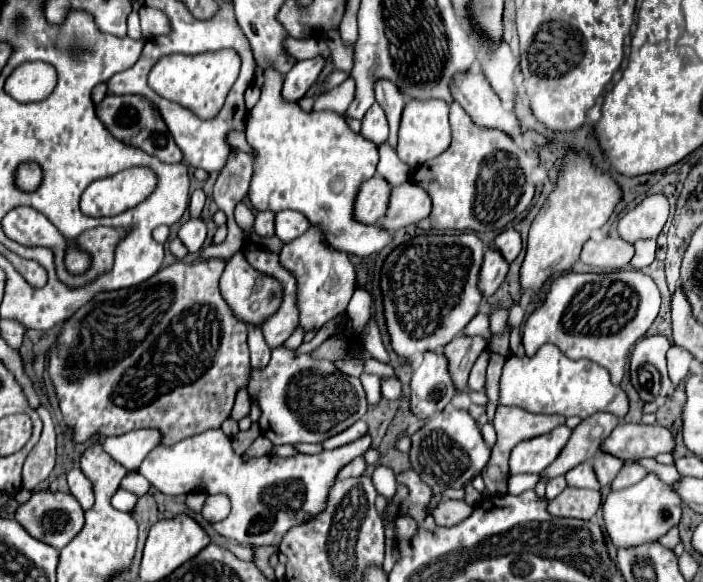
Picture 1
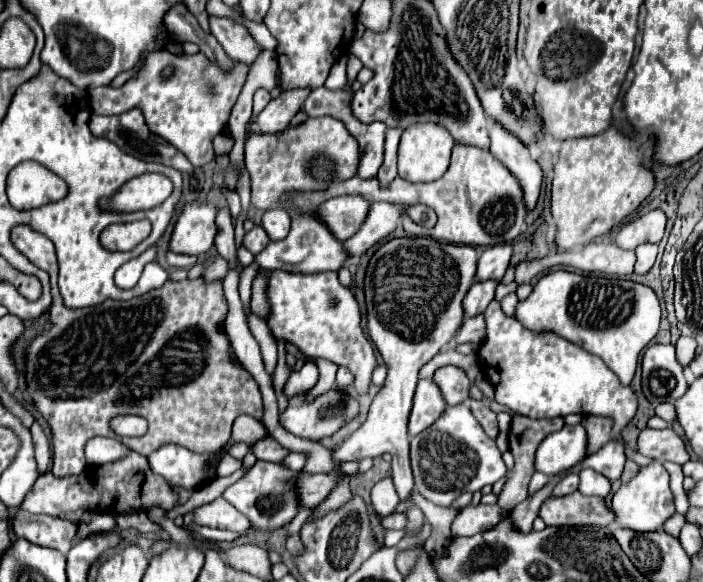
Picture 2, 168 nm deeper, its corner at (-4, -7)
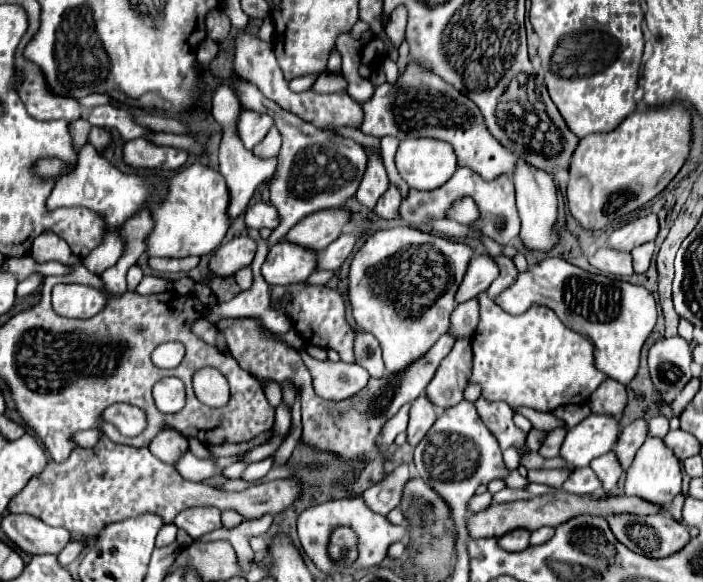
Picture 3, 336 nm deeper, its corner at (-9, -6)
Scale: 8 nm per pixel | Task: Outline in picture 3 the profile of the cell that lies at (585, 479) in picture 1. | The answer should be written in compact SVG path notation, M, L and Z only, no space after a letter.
M609 451L609 453L593 459L591 469L593 469L593 471L597 473L597 477L603 481L603 489L605 489L605 491L611 491L611 489L617 485L621 473L623 473L621 463L617 463L615 451Z

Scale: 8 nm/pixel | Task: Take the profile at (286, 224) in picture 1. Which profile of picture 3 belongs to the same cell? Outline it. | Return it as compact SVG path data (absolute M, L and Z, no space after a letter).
M255 203L245 211L245 227L247 229L275 229L279 225L279 215L273 205L267 203Z

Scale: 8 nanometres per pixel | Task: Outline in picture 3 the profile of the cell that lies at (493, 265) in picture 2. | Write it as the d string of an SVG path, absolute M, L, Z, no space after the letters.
M479 255L469 261L465 279L461 281L461 287L457 289L455 303L463 303L473 299L479 291L487 291L491 281L499 275L497 263L489 255Z

